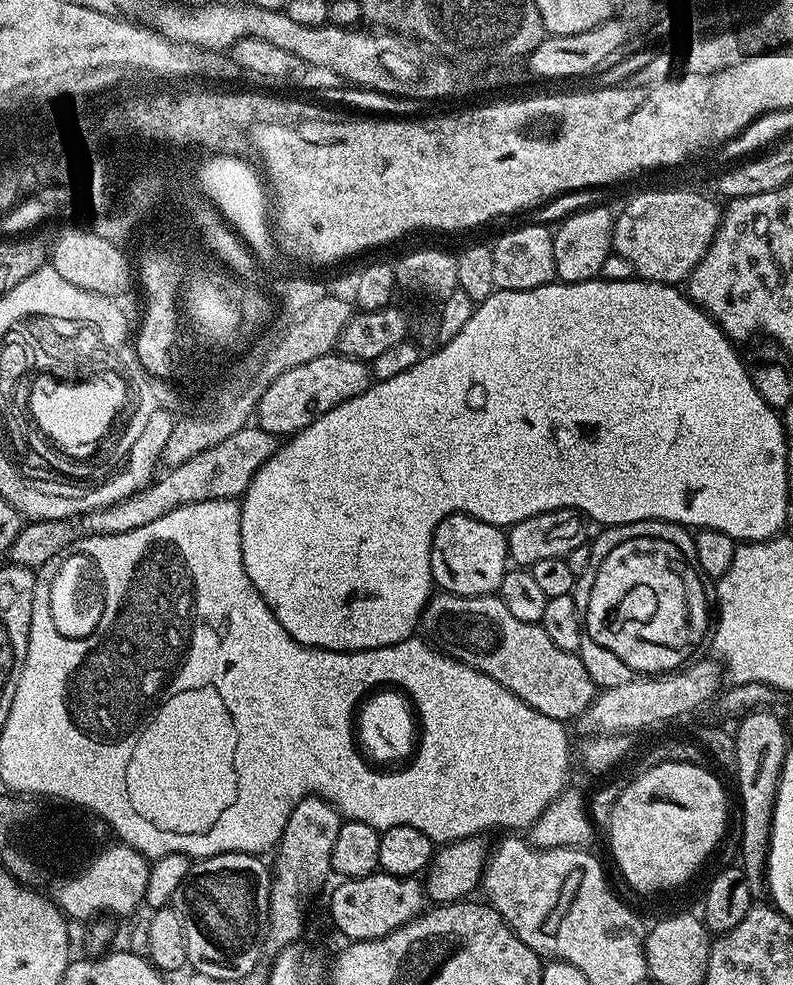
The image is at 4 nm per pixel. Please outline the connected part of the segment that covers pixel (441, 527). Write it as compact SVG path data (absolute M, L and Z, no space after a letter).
M456 512L448 516L434 530L434 538L430 546L430 566L432 578L437 589L453 592L455 596L490 596L499 589L504 573L509 571L508 538L503 528L487 524L473 516L465 516Z

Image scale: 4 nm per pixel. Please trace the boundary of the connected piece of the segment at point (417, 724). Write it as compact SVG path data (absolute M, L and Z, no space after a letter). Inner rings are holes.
M376 680L366 685L356 695L350 718L354 718L354 724L348 734L354 738L360 756L374 772L398 774L404 768L412 768L416 758L421 758L420 750L424 746L422 708L412 689L401 685L400 681Z

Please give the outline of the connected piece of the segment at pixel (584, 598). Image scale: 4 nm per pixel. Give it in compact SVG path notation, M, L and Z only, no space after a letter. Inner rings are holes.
M665 520L614 524L601 532L604 533L597 540L591 541L590 562L574 589L580 623L584 625L578 653L580 661L601 689L622 686L622 682L630 679L630 674L659 676L685 667L703 644L705 647L714 624L710 580L699 565L693 533L682 524Z

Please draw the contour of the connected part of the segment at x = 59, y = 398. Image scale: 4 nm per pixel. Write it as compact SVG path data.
M104 376L101 380L92 380L92 384L56 384L52 380L52 388L48 384L36 384L36 392L30 392L28 408L31 423L41 428L64 453L70 447L81 447L88 440L96 440L96 436L104 436L104 428L114 423L120 400L124 400L124 384L116 376Z

